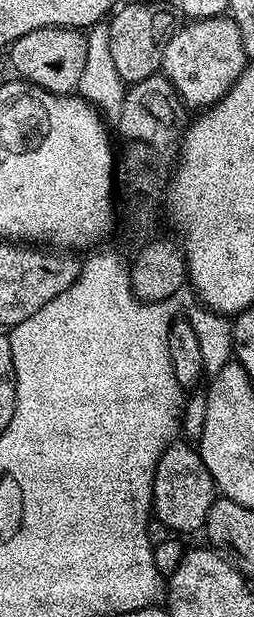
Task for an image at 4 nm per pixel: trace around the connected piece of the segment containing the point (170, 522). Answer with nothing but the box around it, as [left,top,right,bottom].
[152,443,214,534]

